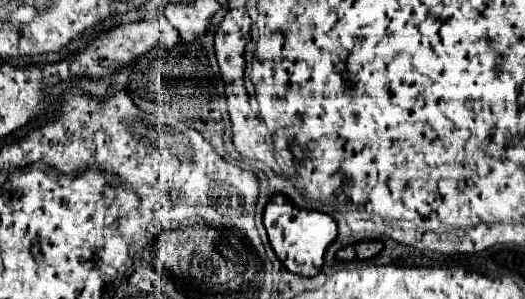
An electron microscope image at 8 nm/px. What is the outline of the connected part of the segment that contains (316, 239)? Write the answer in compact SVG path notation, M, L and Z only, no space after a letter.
M275 194L269 204L263 210L263 224L269 234L269 242L277 254L277 258L283 262L283 266L297 274L297 276L317 276L323 266L323 254L327 246L337 238L337 222L323 214L313 210L303 210L293 206L287 198L281 194Z

